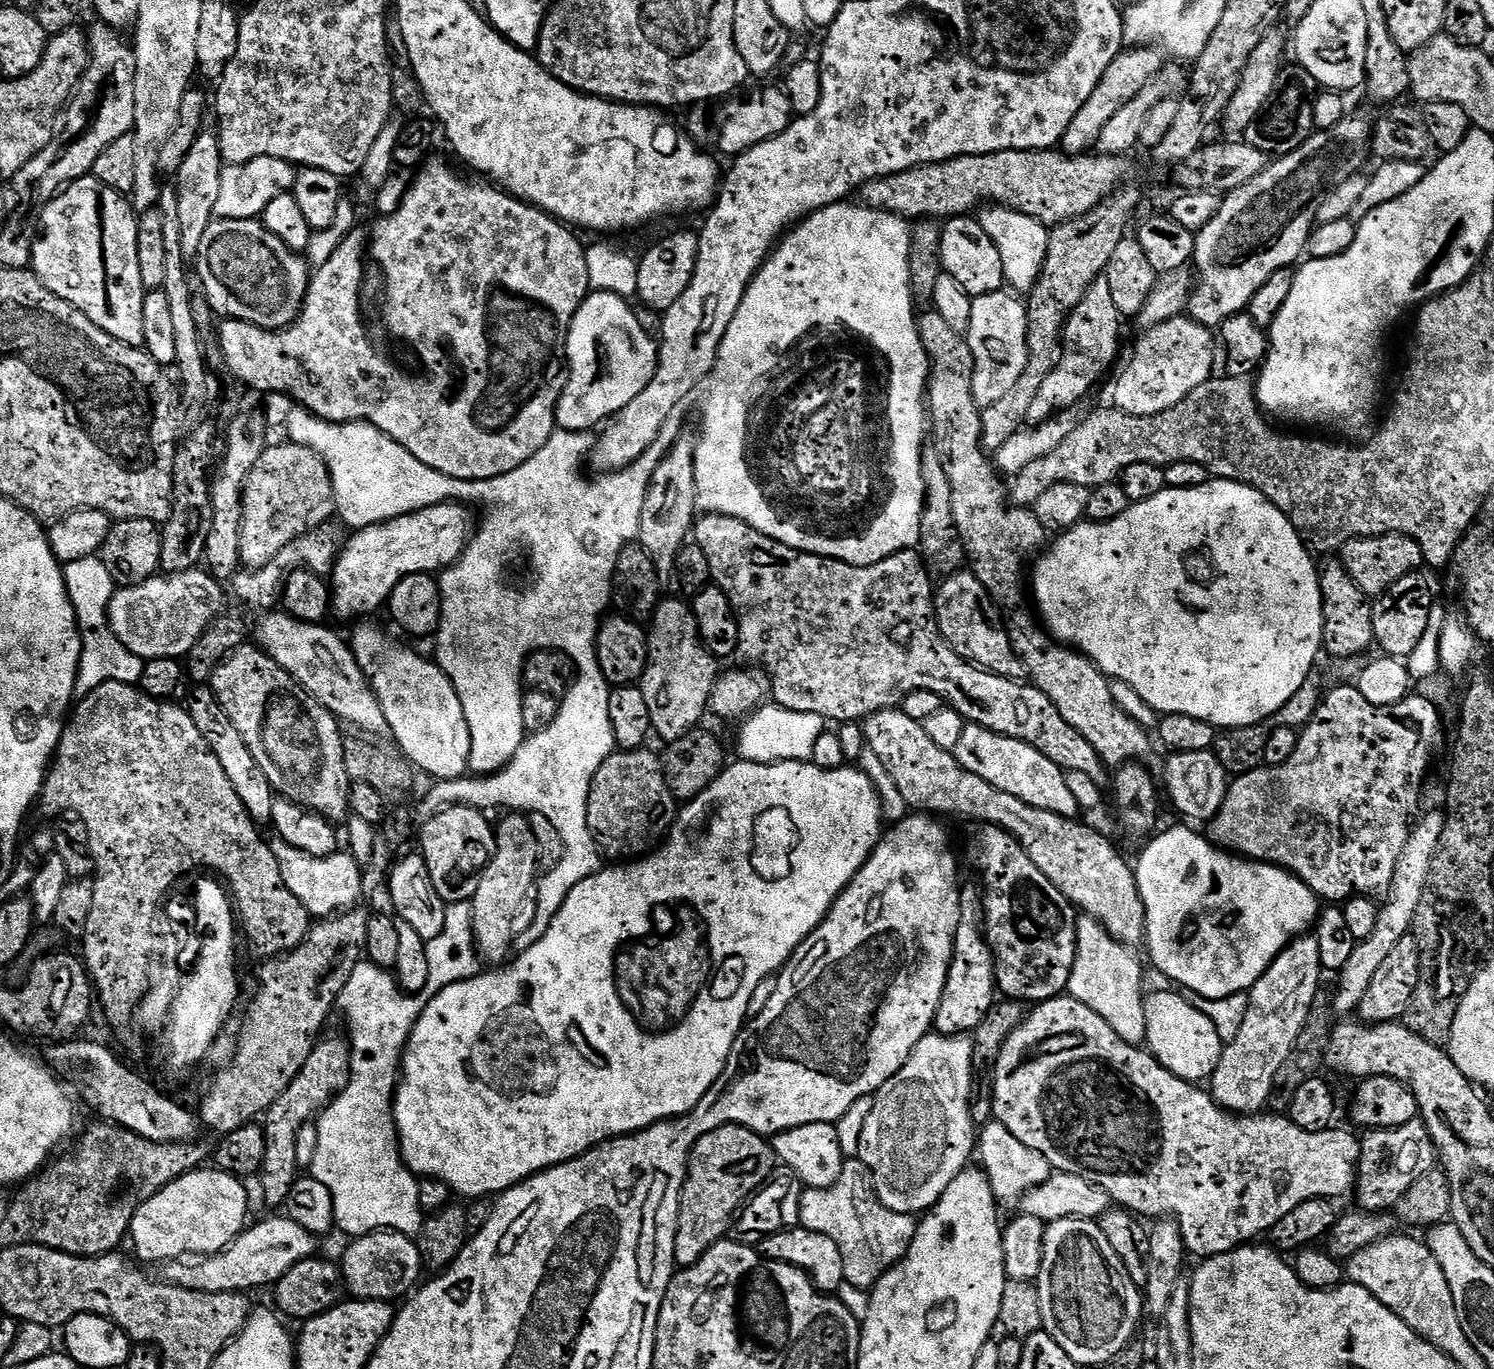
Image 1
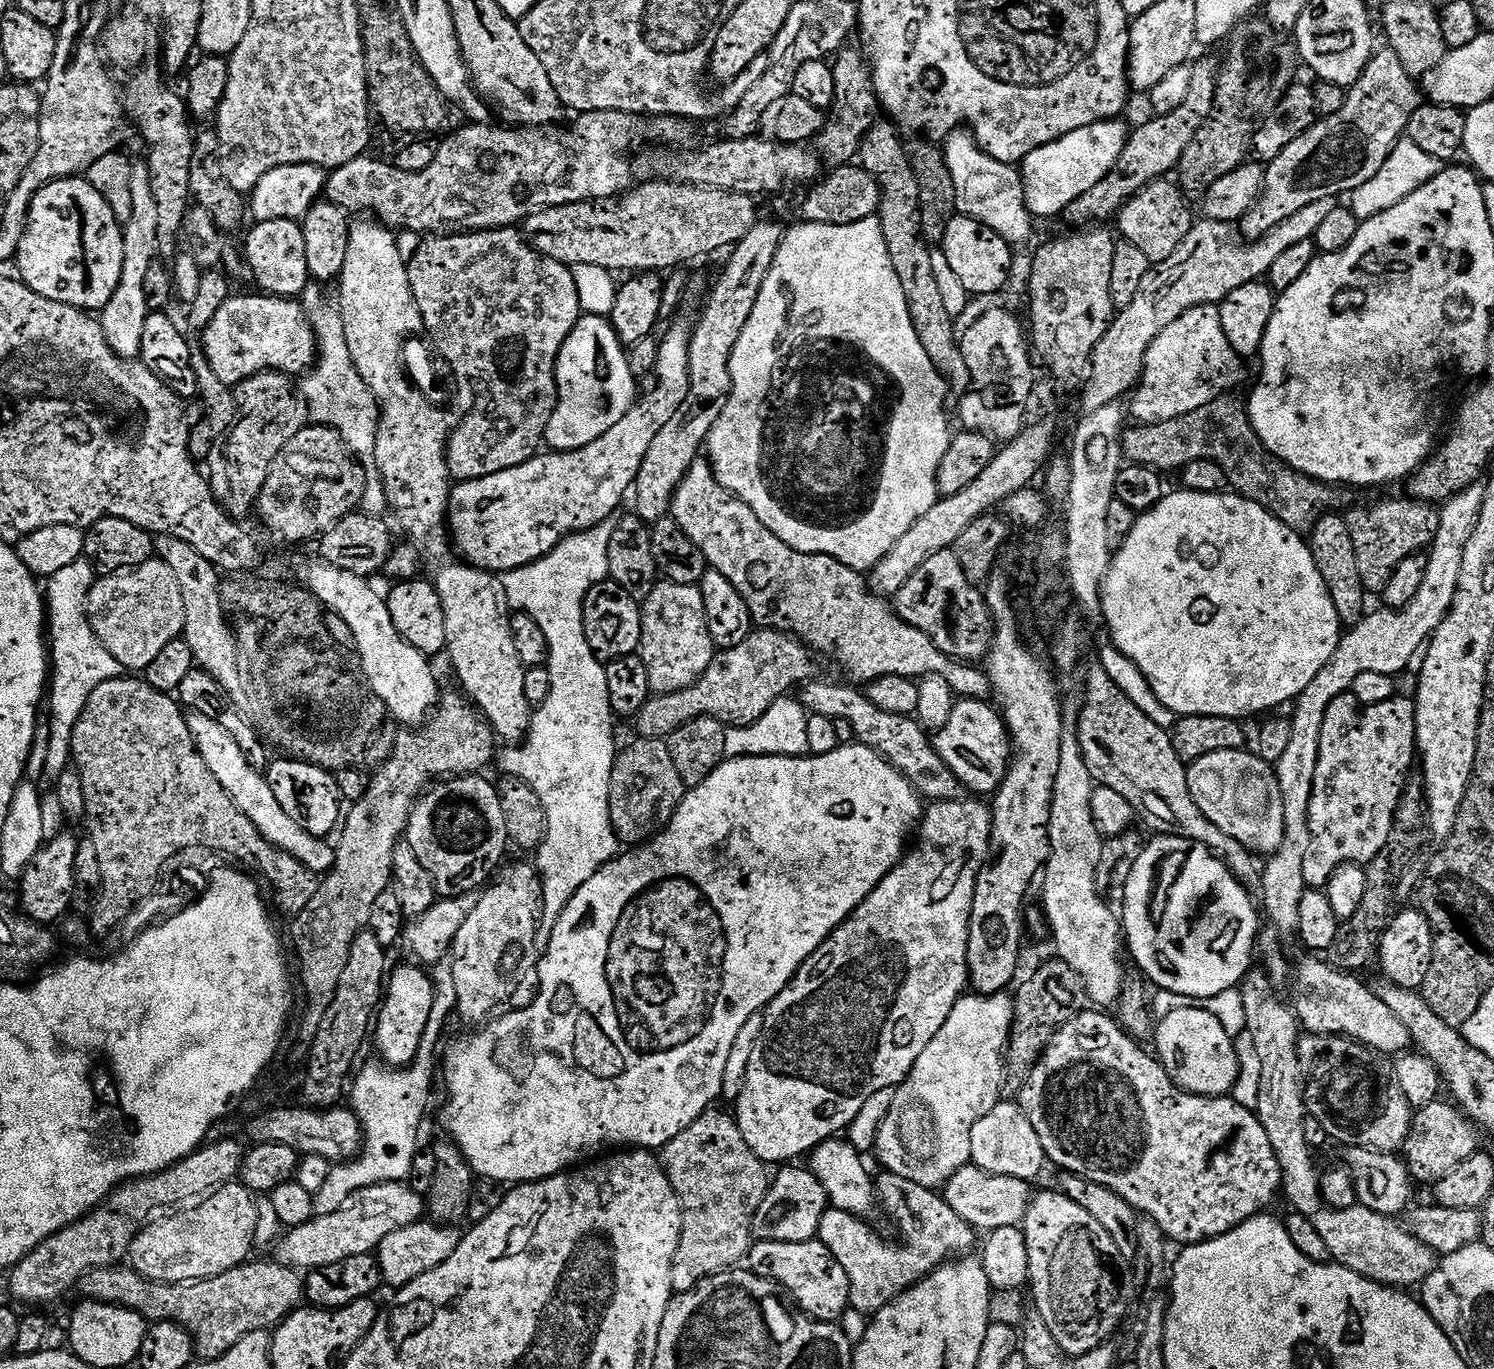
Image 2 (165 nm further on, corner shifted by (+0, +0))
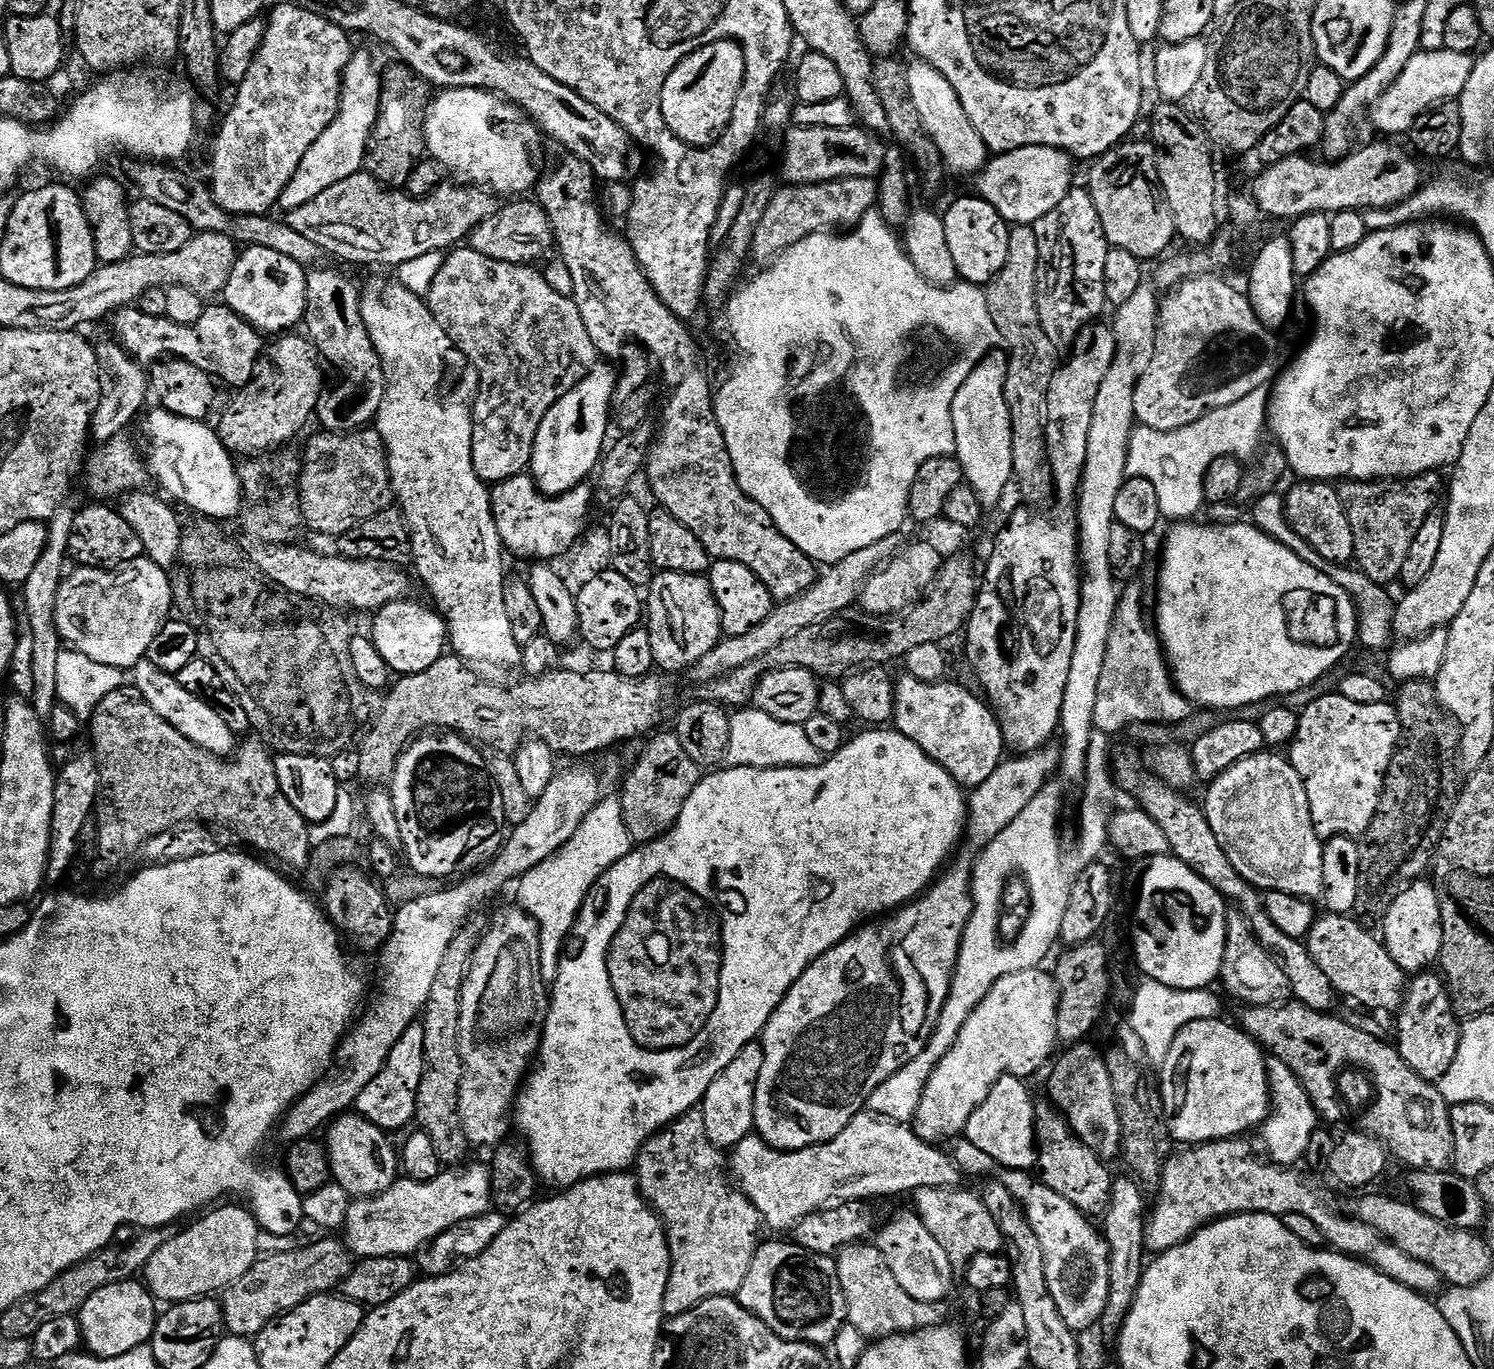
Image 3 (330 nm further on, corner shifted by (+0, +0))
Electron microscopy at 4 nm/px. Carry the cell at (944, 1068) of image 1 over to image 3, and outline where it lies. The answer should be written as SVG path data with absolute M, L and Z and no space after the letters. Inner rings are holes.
M1043 967L1031 968L1018 974L1006 974L1006 978L994 982L990 994L986 994L974 1014L970 1014L954 1046L936 1067L934 1074L930 1076L930 1082L926 1082L926 1090L922 1094L922 1102L918 1104L914 1121L914 1131L918 1138L935 1145L939 1145L940 1140L955 1141L967 1129L970 1114L974 1114L974 1110L978 1110L978 1106L986 1102L990 1090L1002 1077L1029 1078L1028 1076L1034 1075L1044 1063L1047 1065L1053 1059L1052 1051L1058 1048L1056 1023L1060 995L1056 992L1055 979L1049 973L1047 976L1044 971Z

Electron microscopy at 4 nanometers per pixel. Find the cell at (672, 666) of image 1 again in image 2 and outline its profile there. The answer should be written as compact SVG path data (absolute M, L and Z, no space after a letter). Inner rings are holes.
M657 583L653 592L643 600L640 617L642 638L638 655L646 666L646 678L650 678L652 693L658 696L674 694L698 682L718 651L710 638L710 626L706 626L706 605L702 603L699 587Z

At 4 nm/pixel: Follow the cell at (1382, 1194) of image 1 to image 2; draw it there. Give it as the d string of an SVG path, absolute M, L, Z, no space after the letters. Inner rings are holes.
M1436 1099L1432 1104L1419 1109L1412 1121L1412 1133L1404 1143L1402 1159L1417 1185L1435 1186L1439 1180L1446 1178L1446 1174L1450 1174L1450 1170L1462 1166L1462 1162L1466 1162L1466 1158L1470 1158L1478 1150L1476 1125L1455 1103L1447 1103L1443 1104L1443 1099Z

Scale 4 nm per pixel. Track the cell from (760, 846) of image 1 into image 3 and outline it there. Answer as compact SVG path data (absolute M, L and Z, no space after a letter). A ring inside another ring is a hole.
M880 726L875 730L864 730L861 736L849 739L838 749L833 756L827 757L823 762L819 762L813 768L731 768L721 767L719 770L712 770L701 779L700 785L686 798L686 806L682 806L682 814L678 814L678 822L664 836L651 840L648 844L641 844L625 851L624 857L592 888L591 894L584 899L584 904L580 907L580 913L576 919L576 924L572 928L572 935L568 937L563 952L560 953L560 964L556 968L556 974L550 984L550 999L548 1001L548 1017L544 1019L544 1033L540 1039L540 1050L534 1060L534 1067L529 1071L526 1077L526 1083L521 1087L514 1105L514 1124L520 1127L522 1135L528 1139L528 1148L526 1155L536 1171L536 1179L541 1185L549 1184L552 1190L563 1190L573 1188L575 1184L581 1184L583 1180L589 1180L592 1176L604 1176L607 1172L628 1172L636 1163L636 1157L640 1154L640 1147L647 1140L656 1135L680 1117L686 1114L690 1109L697 1107L703 1101L706 1090L742 1054L742 1050L747 1044L753 1043L763 1033L768 1025L768 1019L776 1013L776 1008L782 1001L784 995L794 986L794 982L801 976L808 967L816 961L819 956L826 954L834 946L838 946L842 941L851 936L854 929L861 922L871 921L873 918L883 917L885 914L891 914L898 908L903 908L905 904L911 904L917 896L923 896L934 881L943 873L946 865L953 859L956 847L961 847L962 837L966 832L966 821L968 819L968 802L965 789L961 788L956 780L943 768L938 766L926 755L918 745L910 742L901 732L889 730L887 727Z

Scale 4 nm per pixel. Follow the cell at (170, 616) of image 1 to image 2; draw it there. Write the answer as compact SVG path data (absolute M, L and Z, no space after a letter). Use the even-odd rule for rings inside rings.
M153 558L147 560L141 568L133 568L115 576L100 576L88 595L88 621L102 646L106 646L106 650L118 658L124 669L132 671L133 668L136 671L133 673L143 673L171 640L181 639L184 635L184 603L178 578L174 578L174 570L170 570L163 560Z

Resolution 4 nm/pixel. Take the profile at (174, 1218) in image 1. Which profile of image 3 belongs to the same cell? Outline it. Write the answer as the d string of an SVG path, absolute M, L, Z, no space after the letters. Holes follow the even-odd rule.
M224 1206L215 1207L199 1218L193 1219L187 1225L189 1228L185 1232L177 1231L170 1238L170 1242L166 1242L166 1246L162 1246L162 1250L158 1250L158 1254L154 1254L154 1258L150 1258L150 1262L142 1273L142 1280L157 1301L165 1300L163 1303L171 1306L187 1300L215 1297L217 1294L223 1293L224 1289L230 1287L234 1282L238 1282L238 1278L242 1278L246 1274L246 1270L250 1270L250 1266L256 1264L261 1255L260 1236L262 1237L262 1229L257 1224L256 1217L242 1206L241 1208L220 1207Z

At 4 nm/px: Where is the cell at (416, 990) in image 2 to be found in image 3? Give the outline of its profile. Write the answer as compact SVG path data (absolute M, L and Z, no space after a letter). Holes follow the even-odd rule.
M417 1022L408 1027L406 1034L402 1034L402 1038L398 1038L398 1042L390 1050L390 1058L386 1066L382 1066L378 1078L374 1078L374 1082L370 1082L370 1086L366 1086L362 1094L358 1094L354 1105L355 1115L389 1134L395 1134L399 1128L407 1129L407 1124L411 1125L415 1121L418 1086L422 1086L424 1073L425 1042L423 1023Z

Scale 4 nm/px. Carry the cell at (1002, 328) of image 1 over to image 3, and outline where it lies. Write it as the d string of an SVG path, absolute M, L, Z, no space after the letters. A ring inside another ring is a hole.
M988 356L977 363L971 374L954 394L952 421L956 439L955 458L962 466L967 487L976 491L981 505L996 504L1004 496L1008 483L1013 483L1014 442L1011 416L1007 408L1004 382L1008 374L1005 357Z

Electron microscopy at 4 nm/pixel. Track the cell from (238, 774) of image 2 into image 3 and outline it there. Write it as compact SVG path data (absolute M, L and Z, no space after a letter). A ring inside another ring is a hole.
M145 658L139 660L136 667L131 669L130 680L131 683L132 680L136 683L135 691L140 699L148 703L150 710L154 710L158 718L166 718L166 722L170 722L170 726L174 726L178 734L182 734L187 740L214 756L228 758L235 753L238 747L237 733L232 732L230 726L226 726L226 722L218 718L218 714L214 714L209 704L183 688L173 673L158 670Z

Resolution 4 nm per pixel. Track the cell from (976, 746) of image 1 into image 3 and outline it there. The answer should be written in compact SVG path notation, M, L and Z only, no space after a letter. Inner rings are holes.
M904 674L896 680L895 731L938 762L965 790L982 786L1006 756L1000 721L979 695L960 684L927 684Z

